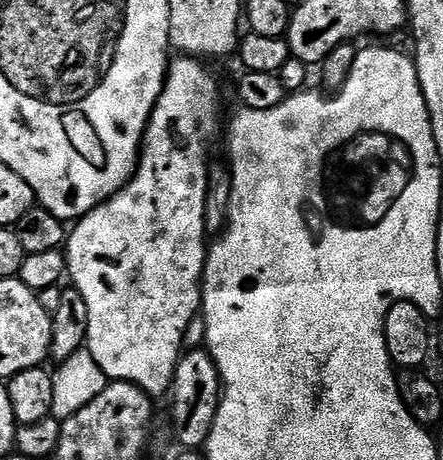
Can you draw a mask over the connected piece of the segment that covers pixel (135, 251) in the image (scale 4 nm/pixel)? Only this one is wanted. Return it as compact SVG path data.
M177 57L170 62L169 71L165 74L165 87L159 93L159 101L155 101L155 109L151 113L149 118L149 124L145 126L145 138L141 144L141 153L137 160L137 171L133 174L132 179L129 180L127 186L123 188L122 191L116 191L110 199L105 203L100 203L97 208L93 211L88 211L81 219L76 220L72 224L71 230L67 235L67 242L64 244L63 250L65 252L65 265L67 268L67 279L70 283L72 290L78 291L83 297L83 305L87 305L87 333L85 334L85 347L91 353L91 357L95 361L95 365L99 365L99 369L103 369L106 380L116 381L118 383L130 383L138 387L140 391L145 392L146 395L150 397L158 397L170 390L173 385L173 374L177 368L177 363L181 359L183 354L183 346L181 347L181 342L185 339L185 334L189 331L189 326L193 323L193 318L196 320L198 318L199 312L201 310L201 277L205 273L205 256L207 254L207 234L205 231L204 225L204 203L205 203L205 194L209 189L209 170L211 168L211 161L209 161L209 142L217 135L217 130L222 130L223 119L221 123L221 111L217 108L217 102L221 99L221 87L217 84L217 79L204 67L206 64L202 62L200 58L197 57Z

